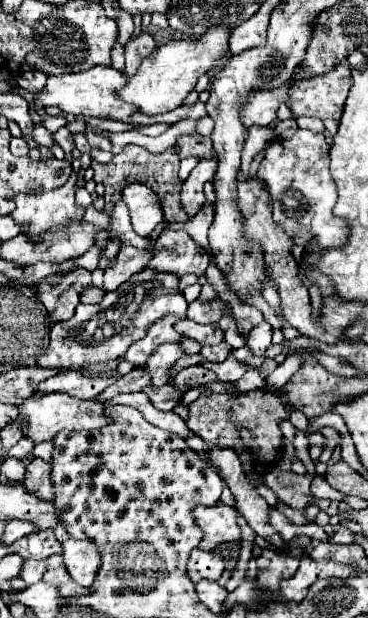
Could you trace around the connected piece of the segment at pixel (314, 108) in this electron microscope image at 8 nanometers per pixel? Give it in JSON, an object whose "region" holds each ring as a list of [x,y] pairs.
{"region":[[[342,61],[332,73],[318,75],[312,79],[294,81],[290,87],[288,105],[294,117],[318,117],[318,119],[340,119],[350,89],[352,67]]]}

